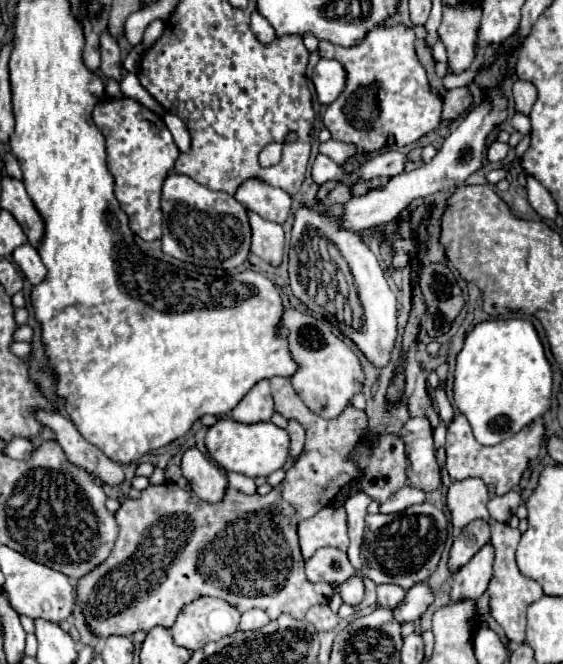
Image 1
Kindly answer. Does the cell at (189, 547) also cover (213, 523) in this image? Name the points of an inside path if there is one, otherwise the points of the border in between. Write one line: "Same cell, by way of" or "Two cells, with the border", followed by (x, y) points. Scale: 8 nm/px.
Same cell, by way of (206, 538)

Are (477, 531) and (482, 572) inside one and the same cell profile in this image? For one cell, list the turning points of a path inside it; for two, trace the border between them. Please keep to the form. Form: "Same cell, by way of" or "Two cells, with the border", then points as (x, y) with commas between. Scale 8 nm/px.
Two cells, with the border (454, 573), (468, 564), (489, 543)

